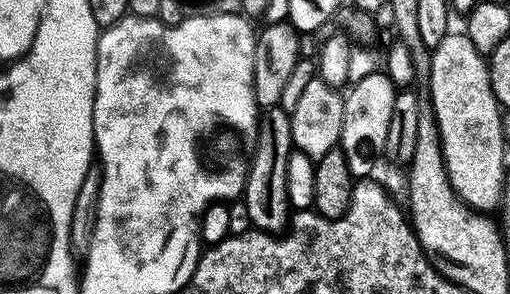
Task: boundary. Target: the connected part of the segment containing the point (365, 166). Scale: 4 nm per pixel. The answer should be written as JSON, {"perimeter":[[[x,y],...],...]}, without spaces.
{"perimeter":[[[381,70],[353,83],[343,93],[342,134],[338,147],[344,151],[346,166],[350,166],[350,174],[354,178],[368,178],[374,162],[386,156],[386,138],[397,91],[397,86],[392,83],[387,72]]]}

